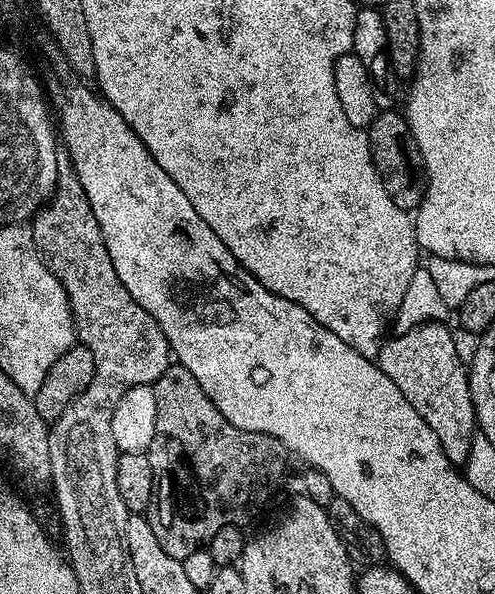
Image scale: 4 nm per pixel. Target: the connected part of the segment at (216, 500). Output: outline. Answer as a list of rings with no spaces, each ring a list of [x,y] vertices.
[[[170,365],[152,387],[155,392],[155,436],[147,453],[153,469],[153,502],[147,517],[155,540],[159,540],[159,548],[163,548],[167,556],[185,559],[208,547],[211,536],[215,536],[219,528],[241,526],[260,506],[267,505],[269,497],[285,478],[291,455],[275,436],[235,428],[235,424],[227,421],[223,412],[211,404],[207,392],[199,388],[199,380],[195,380],[183,365]]]

